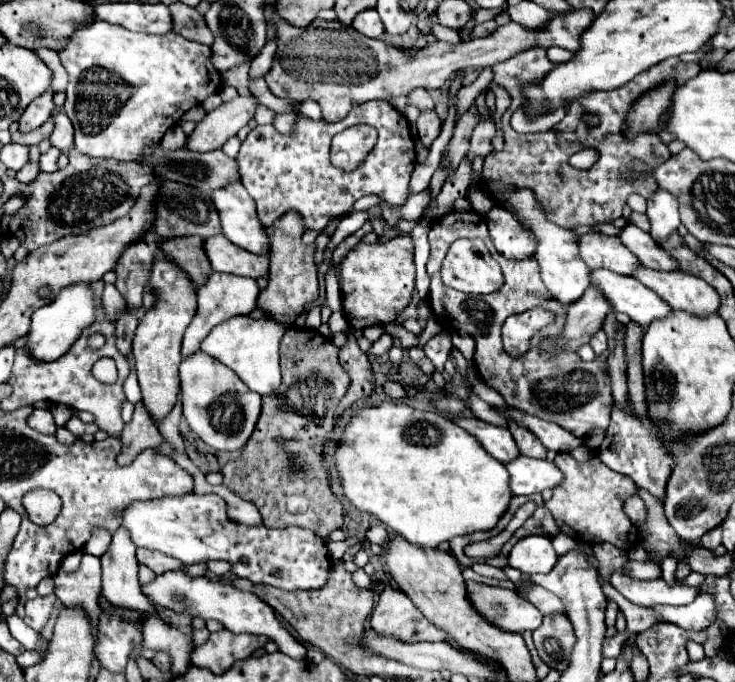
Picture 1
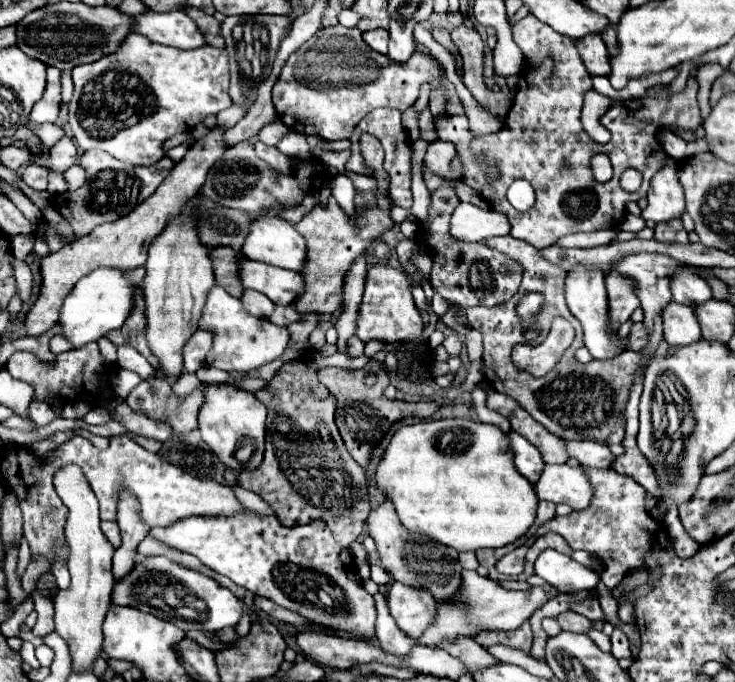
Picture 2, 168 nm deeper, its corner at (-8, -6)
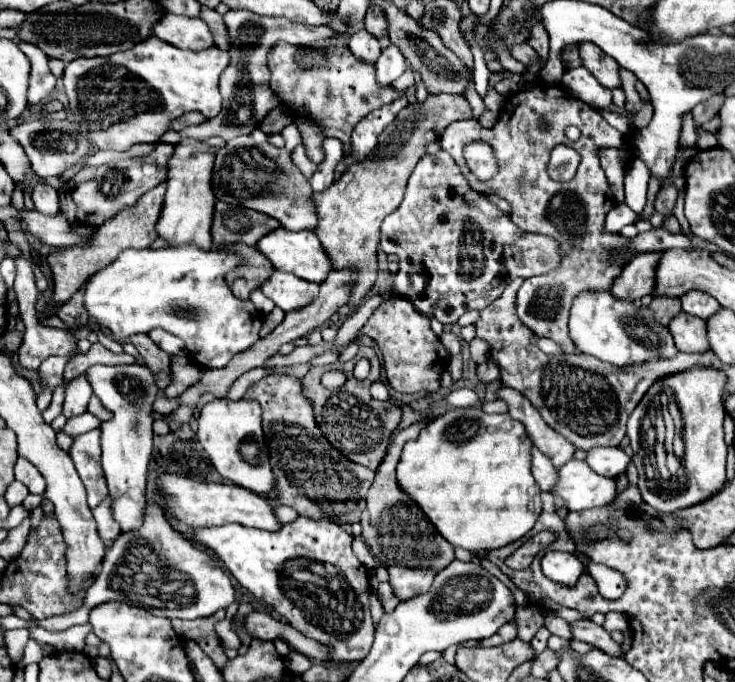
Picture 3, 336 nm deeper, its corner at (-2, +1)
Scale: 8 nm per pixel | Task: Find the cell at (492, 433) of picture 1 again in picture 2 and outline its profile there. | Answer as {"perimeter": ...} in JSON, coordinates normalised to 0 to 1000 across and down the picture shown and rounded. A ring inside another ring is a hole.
{"perimeter":[[[702,632],[688,635],[688,641],[694,647],[694,655],[699,664],[699,682],[702,682],[705,694],[713,696],[721,708],[729,708],[737,694],[735,688],[740,685],[735,661],[727,652],[721,652],[713,641],[707,641]]]}

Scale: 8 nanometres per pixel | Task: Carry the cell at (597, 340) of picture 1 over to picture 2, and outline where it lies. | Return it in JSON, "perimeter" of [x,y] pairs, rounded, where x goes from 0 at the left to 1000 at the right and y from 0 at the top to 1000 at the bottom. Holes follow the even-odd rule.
{"perimeter":[[[797,389],[778,391],[767,409],[767,435],[776,459],[792,474],[795,506],[800,509],[808,526],[833,526],[849,515],[852,503],[841,500],[838,488],[827,482],[827,438],[822,421],[822,400],[816,400],[816,394],[811,397],[808,391],[797,391]]]}

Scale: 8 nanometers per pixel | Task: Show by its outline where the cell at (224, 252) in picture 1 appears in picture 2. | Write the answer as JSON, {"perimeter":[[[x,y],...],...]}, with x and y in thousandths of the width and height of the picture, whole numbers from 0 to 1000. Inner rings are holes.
{"perimeter":[[[337,377],[324,380],[327,412],[335,424],[348,424],[370,438],[376,447],[395,447],[414,424],[408,400],[381,394],[373,389],[356,389]]]}

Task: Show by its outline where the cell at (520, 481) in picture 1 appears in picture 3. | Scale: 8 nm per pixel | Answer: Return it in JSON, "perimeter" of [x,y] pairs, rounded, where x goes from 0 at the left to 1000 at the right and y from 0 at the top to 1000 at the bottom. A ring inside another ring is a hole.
{"perimeter":[[[776,674],[759,689],[759,707],[751,724],[767,730],[776,748],[795,748],[830,739],[841,716],[838,704],[811,695],[795,674]]]}

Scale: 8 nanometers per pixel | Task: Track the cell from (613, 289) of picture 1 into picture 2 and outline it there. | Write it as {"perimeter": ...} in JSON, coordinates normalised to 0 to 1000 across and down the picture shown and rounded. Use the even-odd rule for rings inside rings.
{"perimeter":[[[912,441],[901,453],[901,477],[903,477],[903,497],[912,509],[939,506],[944,500],[952,500],[955,494],[941,450],[920,447],[920,441]]]}

